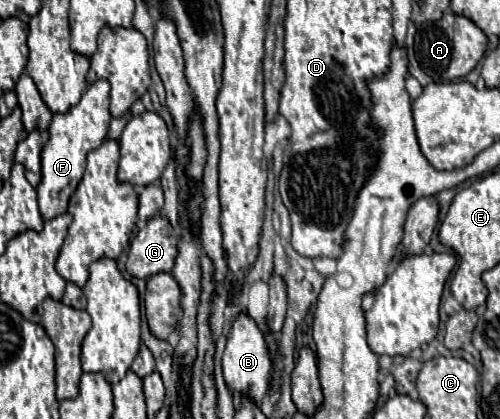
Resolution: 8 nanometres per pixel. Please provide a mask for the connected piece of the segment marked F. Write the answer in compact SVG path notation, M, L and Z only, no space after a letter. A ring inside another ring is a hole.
M95 81L81 95L81 101L67 113L55 113L49 127L49 141L41 153L41 183L37 187L39 211L45 221L55 219L67 211L69 197L75 193L85 173L87 153L97 149L109 131L109 83Z

